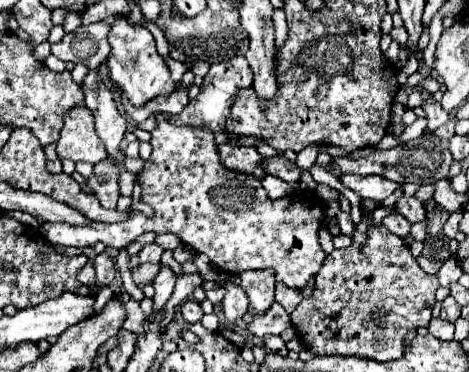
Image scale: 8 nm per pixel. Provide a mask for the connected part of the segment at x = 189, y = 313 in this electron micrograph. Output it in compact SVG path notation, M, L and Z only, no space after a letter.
M186 300L186 302L182 302L180 312L182 312L182 318L184 318L186 322L196 322L196 320L200 320L200 318L204 316L200 304L194 302L194 300Z

